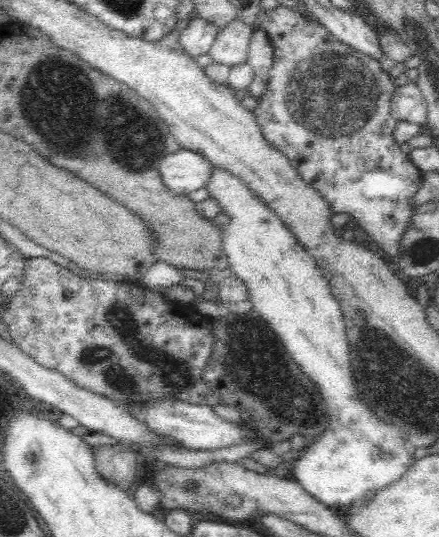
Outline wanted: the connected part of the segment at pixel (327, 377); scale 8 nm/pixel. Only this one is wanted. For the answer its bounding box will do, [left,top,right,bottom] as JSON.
[204,166,413,508]

